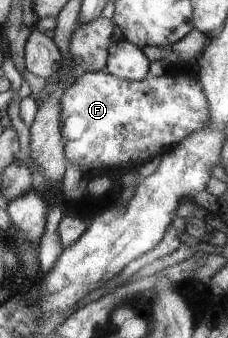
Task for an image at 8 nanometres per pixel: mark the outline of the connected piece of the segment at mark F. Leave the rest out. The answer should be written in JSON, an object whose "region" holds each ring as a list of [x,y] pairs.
{"region":[[[184,69],[167,70],[161,77],[153,77],[151,74],[141,81],[134,81],[128,79],[121,79],[115,74],[102,71],[88,71],[80,72],[78,78],[60,95],[62,118],[63,118],[63,135],[66,143],[67,159],[72,164],[76,164],[83,174],[82,178],[89,179],[90,176],[118,176],[118,174],[125,174],[132,172],[136,167],[139,167],[147,160],[154,158],[154,156],[163,156],[167,150],[174,148],[180,141],[189,137],[192,133],[200,132],[209,124],[211,120],[211,104],[209,103],[207,92],[203,89],[203,83],[200,76],[194,72],[186,71]]]}

